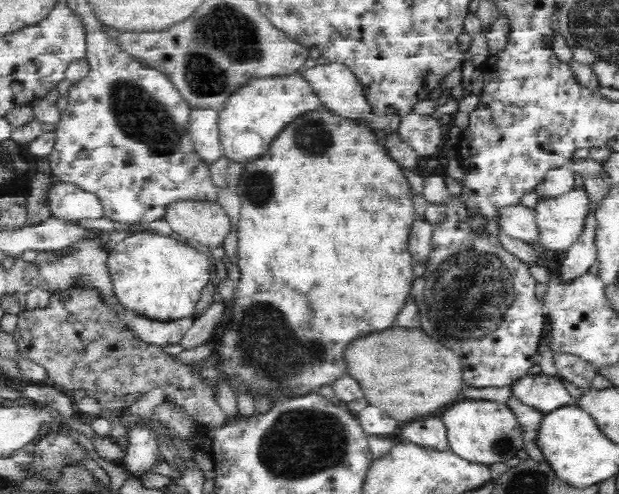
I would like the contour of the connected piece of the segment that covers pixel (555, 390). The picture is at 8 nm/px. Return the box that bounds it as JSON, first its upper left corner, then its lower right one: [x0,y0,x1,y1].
[512,373,573,414]

